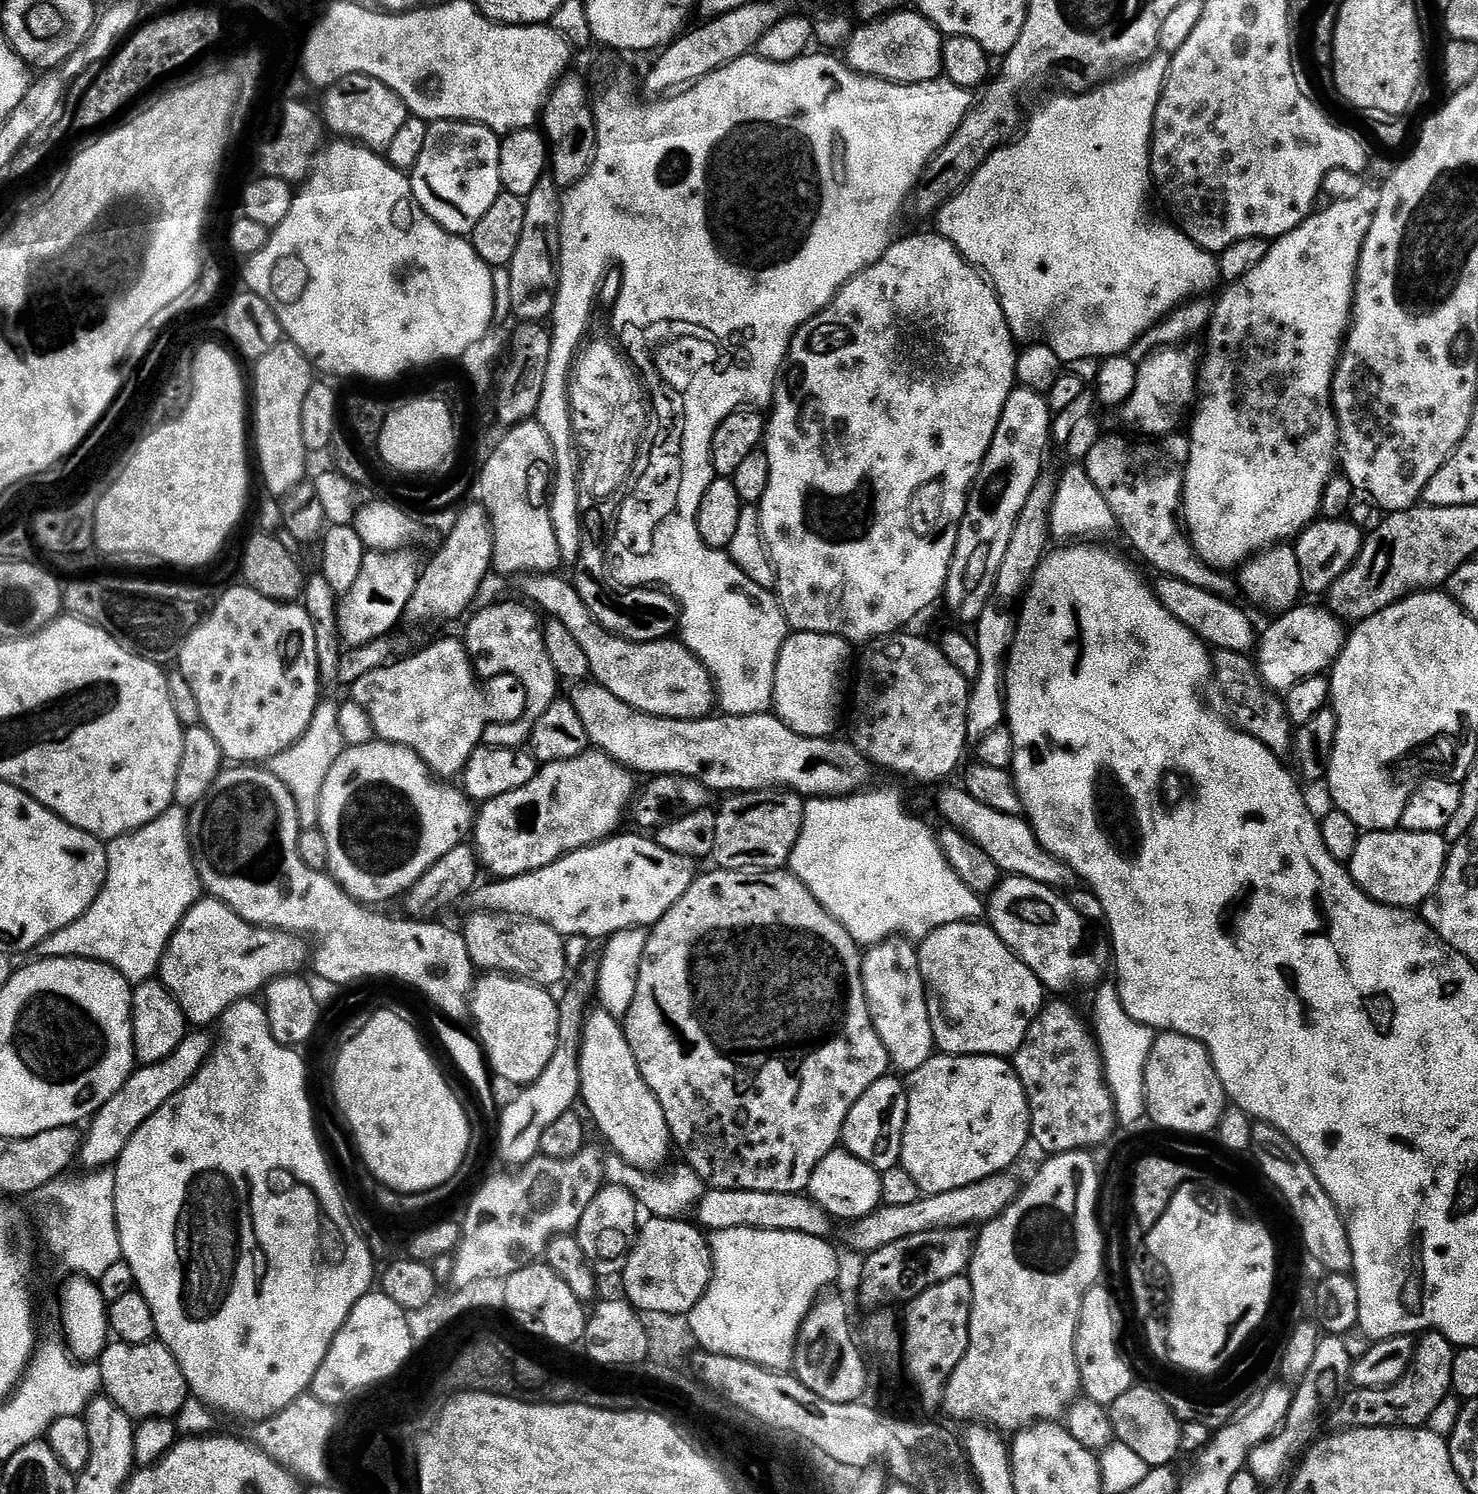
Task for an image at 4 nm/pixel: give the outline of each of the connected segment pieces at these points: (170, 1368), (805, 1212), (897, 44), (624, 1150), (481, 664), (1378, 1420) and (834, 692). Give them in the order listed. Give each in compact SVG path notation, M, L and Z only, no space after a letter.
M163 1342L119 1345L120 1352L112 1356L120 1364L120 1377L108 1388L107 1395L116 1405L137 1421L149 1418L172 1418L189 1399L188 1383L174 1358L174 1354Z
M712 1188L699 1197L695 1205L695 1221L701 1229L709 1231L734 1228L757 1228L758 1230L782 1230L801 1232L807 1236L827 1237L829 1217L804 1194L778 1194L762 1190L738 1190L737 1188Z
M893 11L875 21L876 48L880 51L879 75L890 78L894 84L925 84L941 75L945 37L919 11L904 11Z
M603 1010L589 1011L580 1033L580 1094L604 1140L621 1156L623 1163L645 1173L660 1170L670 1150L666 1118L658 1099L648 1088L636 1066L621 1021Z
M500 602L491 603L494 605L488 606L475 614L474 618L469 622L465 632L462 633L462 639L464 642L464 647L468 652L468 656L471 658L477 673L479 673L481 677L491 678L494 676L513 676L514 679L516 679L516 681L519 684L521 684L521 686L524 688L524 693L526 694L526 706L524 707L524 713L522 714L522 718L518 718L512 724L489 726L489 728L487 728L487 730L484 732L484 740L487 741L489 745L495 746L497 748L516 748L517 746L523 745L523 744L520 744L523 742L523 740L525 743L525 741L527 741L529 737L531 737L532 732L536 729L536 723L538 722L538 718L542 718L542 714L546 714L546 710L550 707L551 704L554 703L555 700L558 699L558 692L556 692L556 684L558 685L558 677L556 675L556 671L554 670L554 666L550 662L550 656L548 654L548 651L544 646L544 634L542 629L542 622L541 620L539 621L536 618L537 613L533 611L531 607L525 606L523 603L520 603L521 605L520 604L496 604L496 603L500 603Z
M1425 1332L1423 1335L1419 1337L1418 1343L1416 1345L1416 1353L1414 1354L1414 1358L1410 1362L1410 1366L1406 1370L1406 1374L1401 1378L1401 1380L1398 1381L1397 1384L1391 1384L1388 1388L1357 1388L1353 1387L1351 1389L1352 1392L1345 1391L1343 1395L1339 1397L1335 1401L1334 1407L1327 1413L1326 1416L1326 1426L1328 1422L1328 1429L1327 1431L1329 1433L1334 1432L1345 1432L1346 1430L1354 1430L1355 1428L1423 1428L1425 1425L1429 1423L1428 1419L1431 1418L1432 1415L1435 1414L1436 1411L1440 1408L1440 1403L1443 1402L1444 1399L1447 1398L1447 1396L1450 1396L1450 1393L1452 1392L1452 1370L1454 1368L1454 1358L1456 1357L1457 1349L1454 1347L1454 1345L1449 1342L1448 1339L1444 1337L1441 1332Z
M807 630L789 635L779 651L776 663L776 682L773 690L773 711L788 728L806 737L829 737L836 728L834 712L844 712L847 717L856 713L856 708L843 687L842 670L847 666L853 647L836 635Z

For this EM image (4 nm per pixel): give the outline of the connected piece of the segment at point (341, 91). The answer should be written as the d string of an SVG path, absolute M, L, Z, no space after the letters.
M348 76L345 80L339 80L337 84L332 85L323 93L323 96L323 127L327 131L329 128L334 134L333 137L362 144L364 147L372 149L373 152L383 153L390 146L390 142L394 140L394 134L405 131L407 124L404 123L410 120L410 113L402 102L402 98L398 98L398 94L394 94L394 90L390 90L385 84L369 76Z

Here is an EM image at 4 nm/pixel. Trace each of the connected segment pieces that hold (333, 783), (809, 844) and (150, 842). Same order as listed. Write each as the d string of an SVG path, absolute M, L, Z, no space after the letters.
M381 740L373 741L368 744L361 742L356 746L349 745L338 756L338 760L334 762L326 776L326 781L323 782L316 815L317 827L322 834L330 836L340 825L340 816L342 816L344 806L352 806L355 802L364 812L366 834L376 834L374 836L378 840L376 846L360 850L360 854L364 856L362 860L372 860L376 862L376 866L386 868L392 874L372 878L367 872L358 872L352 866L352 868L336 868L336 872L330 876L339 885L348 884L345 893L365 906L380 906L378 904L382 902L405 895L430 866L467 839L466 834L469 835L473 831L476 813L463 791L459 787L448 788L452 786L437 782L422 762L422 758L418 758L418 754L414 754L401 744L390 744Z
M888 788L805 801L803 824L792 851L790 871L847 930L857 946L871 946L896 937L919 942L936 928L976 922L986 912L985 901L962 882L953 861L944 857L935 834L918 817L911 816L903 798Z
M179 806L167 808L154 822L142 826L137 832L128 832L117 840L107 841L108 869L98 898L70 926L58 930L34 949L40 958L74 956L78 960L97 960L108 964L133 985L144 983L157 975L160 959L168 949L168 941L176 927L184 920L196 901L201 899L202 885L192 860L191 843L188 840L188 812Z

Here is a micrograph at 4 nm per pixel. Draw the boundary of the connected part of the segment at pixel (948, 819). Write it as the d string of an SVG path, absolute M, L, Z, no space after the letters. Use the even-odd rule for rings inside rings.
M959 787L948 788L936 800L936 808L940 816L952 828L961 832L961 837L967 838L979 851L990 858L1001 873L1010 876L1021 876L1036 880L1039 884L1055 890L1077 887L1078 877L1076 873L1049 855L1047 850L1039 842L1037 833L1028 829L1028 824L1020 820L1019 815L1007 816L1004 812L994 810L990 805L975 800L966 790ZM969 836L969 837L968 837ZM1076 884L1076 885L1075 885Z

